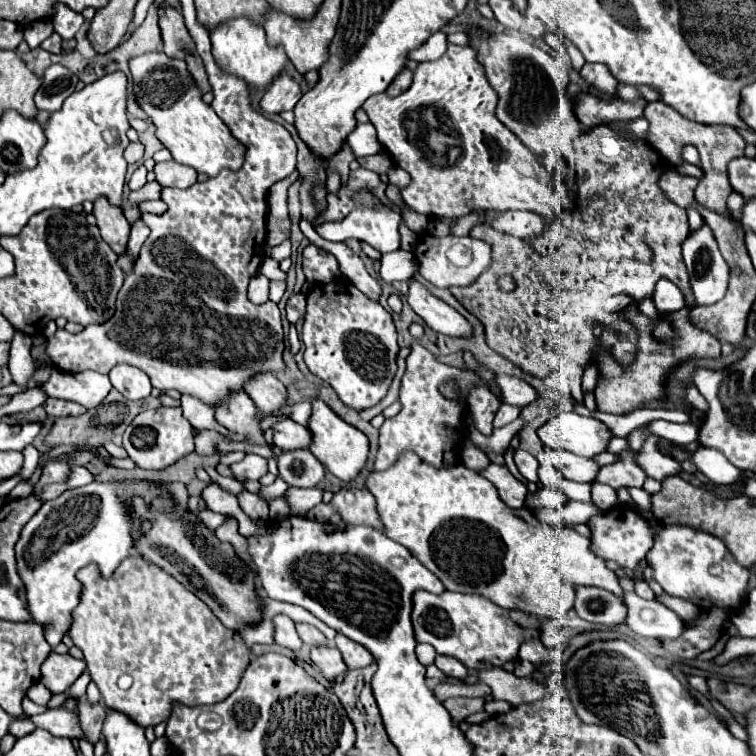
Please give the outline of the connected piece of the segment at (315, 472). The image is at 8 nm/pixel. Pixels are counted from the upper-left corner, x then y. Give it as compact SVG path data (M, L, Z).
M286 451L278 457L280 477L290 487L316 487L324 479L324 465L310 451Z

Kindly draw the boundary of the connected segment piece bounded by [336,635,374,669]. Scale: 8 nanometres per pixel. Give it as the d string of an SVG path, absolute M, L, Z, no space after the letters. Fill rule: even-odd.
M336 635L336 647L340 649L348 669L366 667L374 661L374 657L364 647L358 647L358 643L354 643L352 639L346 639L346 635Z

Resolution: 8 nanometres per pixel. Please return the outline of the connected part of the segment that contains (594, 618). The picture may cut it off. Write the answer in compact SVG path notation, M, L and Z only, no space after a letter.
M578 587L574 607L578 617L602 627L614 627L626 619L624 603L600 587Z

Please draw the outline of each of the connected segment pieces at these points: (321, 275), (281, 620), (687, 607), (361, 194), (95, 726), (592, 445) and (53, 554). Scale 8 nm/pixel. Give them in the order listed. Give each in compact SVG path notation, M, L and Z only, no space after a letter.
M316 245L304 249L302 267L308 283L328 283L340 275L336 257L332 253L326 253L324 249L318 249Z
M276 615L274 619L274 643L298 651L302 647L302 639L296 633L296 625L288 615Z
M662 595L662 597L658 597L658 601L664 603L666 607L670 607L672 611L676 611L686 623L698 619L698 615L700 615L698 607L690 601L682 601L682 599L676 599L676 597L670 597L670 595Z
M368 187L364 189L358 189L352 197L358 207L352 209L342 221L338 223L324 223L322 225L322 235L324 239L328 241L344 241L348 237L354 237L354 239L360 239L360 241L366 241L370 243L374 249L378 249L380 253L386 253L386 251L396 251L400 249L400 235L398 235L398 225L402 221L400 213L396 213L394 209L390 209L388 205L384 205Z
M80 701L78 705L78 717L80 717L80 727L86 735L86 739L94 745L100 739L100 729L102 729L102 721L106 715L106 707L104 703L98 705L88 705L86 701Z
M574 411L556 415L536 433L544 445L582 457L594 457L602 453L612 437L610 429L602 421L594 417L582 417Z
M94 481L84 487L68 489L60 497L46 501L22 529L20 541L16 543L18 573L26 587L32 619L36 623L50 625L46 631L46 641L50 647L56 647L62 641L62 635L70 627L70 613L80 603L82 583L76 573L82 567L96 563L100 575L110 577L126 555L136 553L136 537L132 535L136 521L142 535L152 527L150 519L140 519L134 515L134 497L144 499L146 507L150 507L154 499L174 499L166 485L156 481Z

